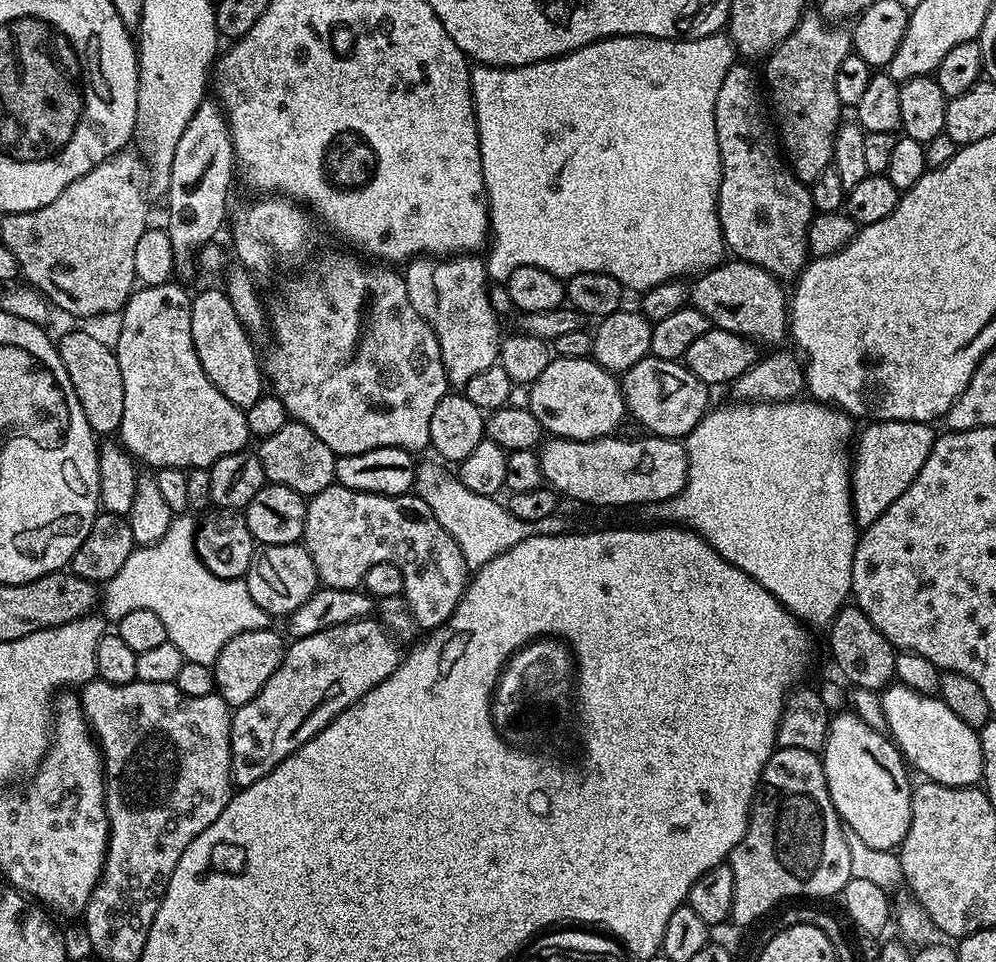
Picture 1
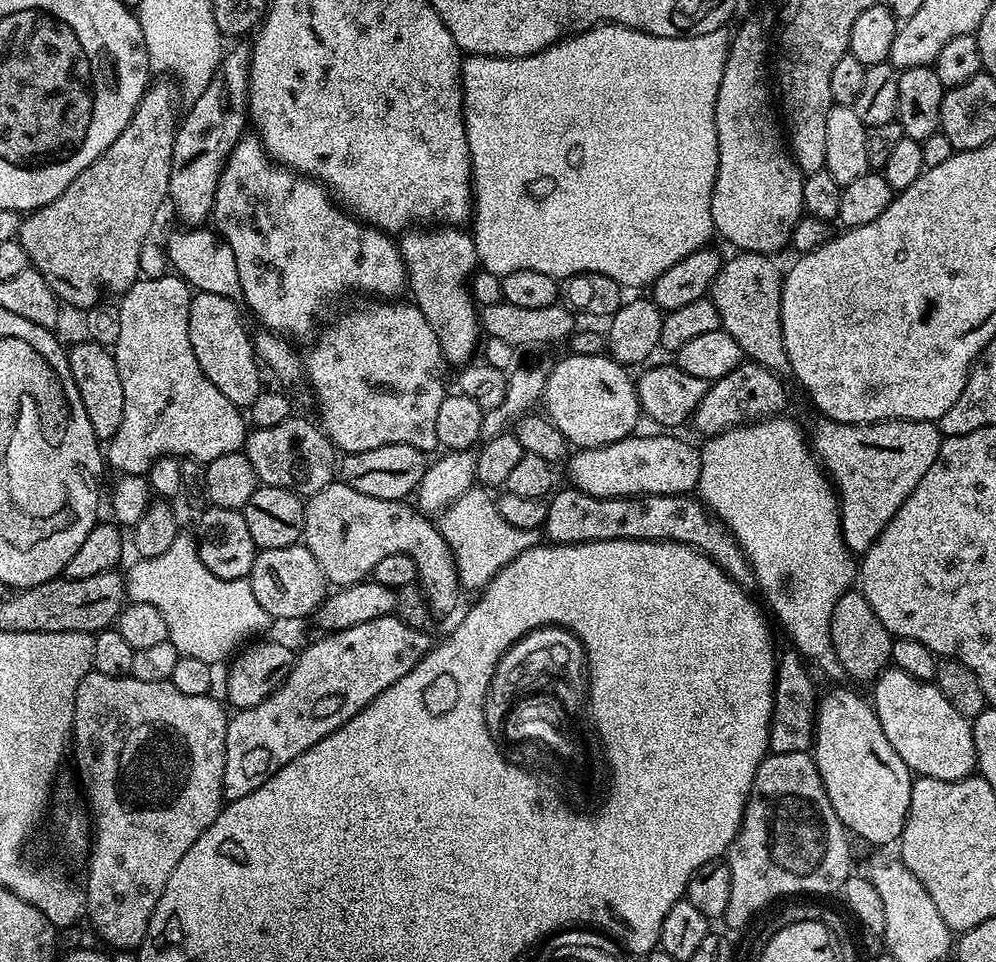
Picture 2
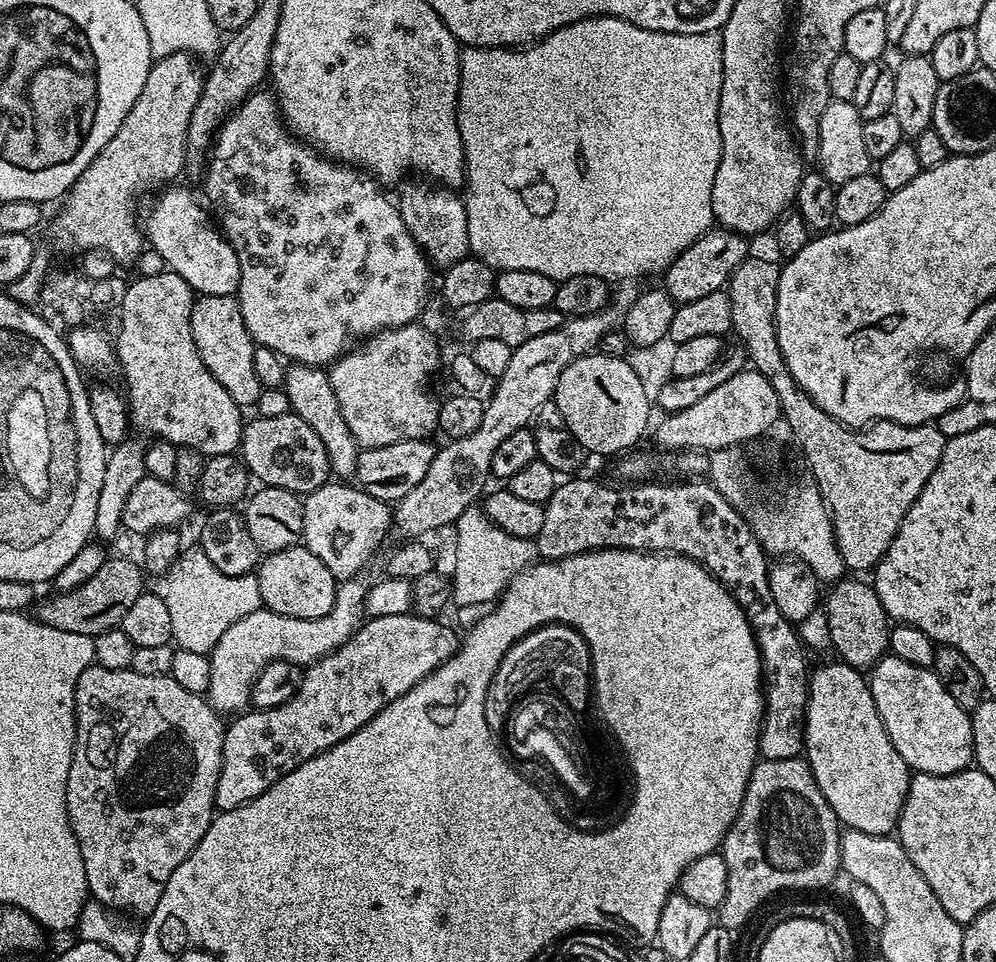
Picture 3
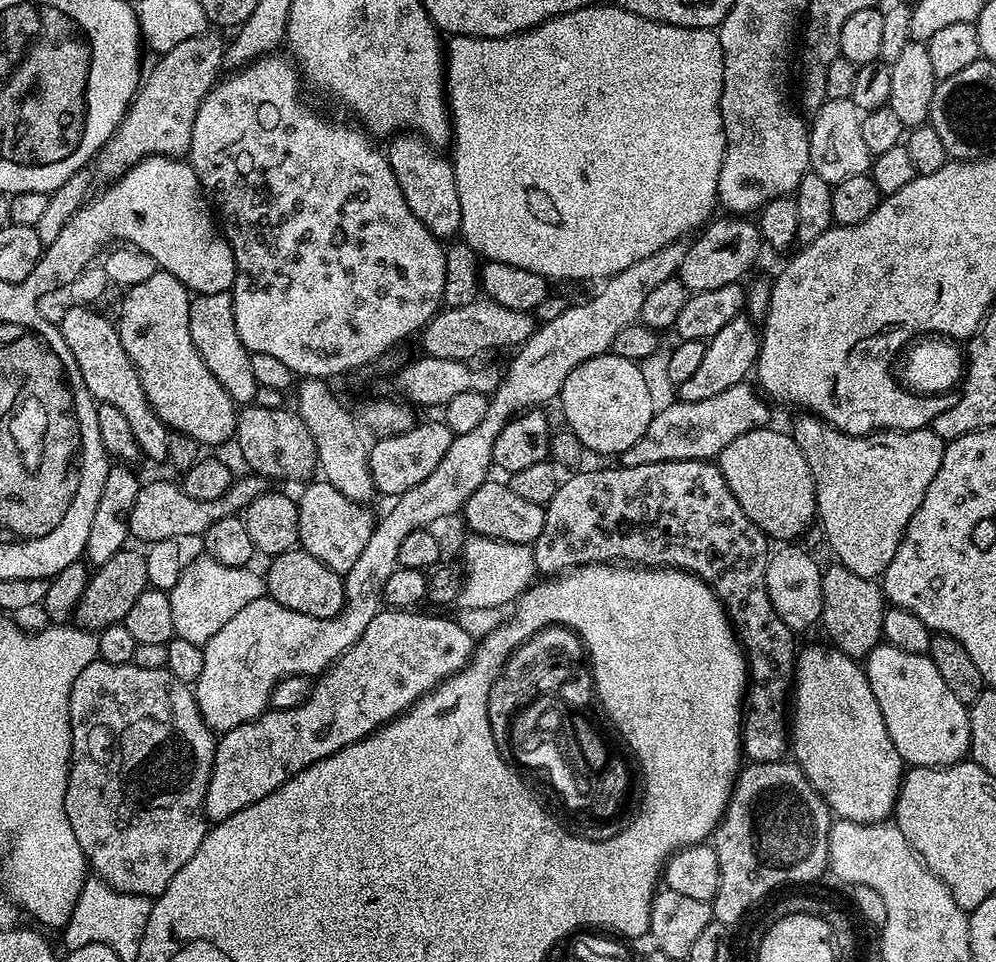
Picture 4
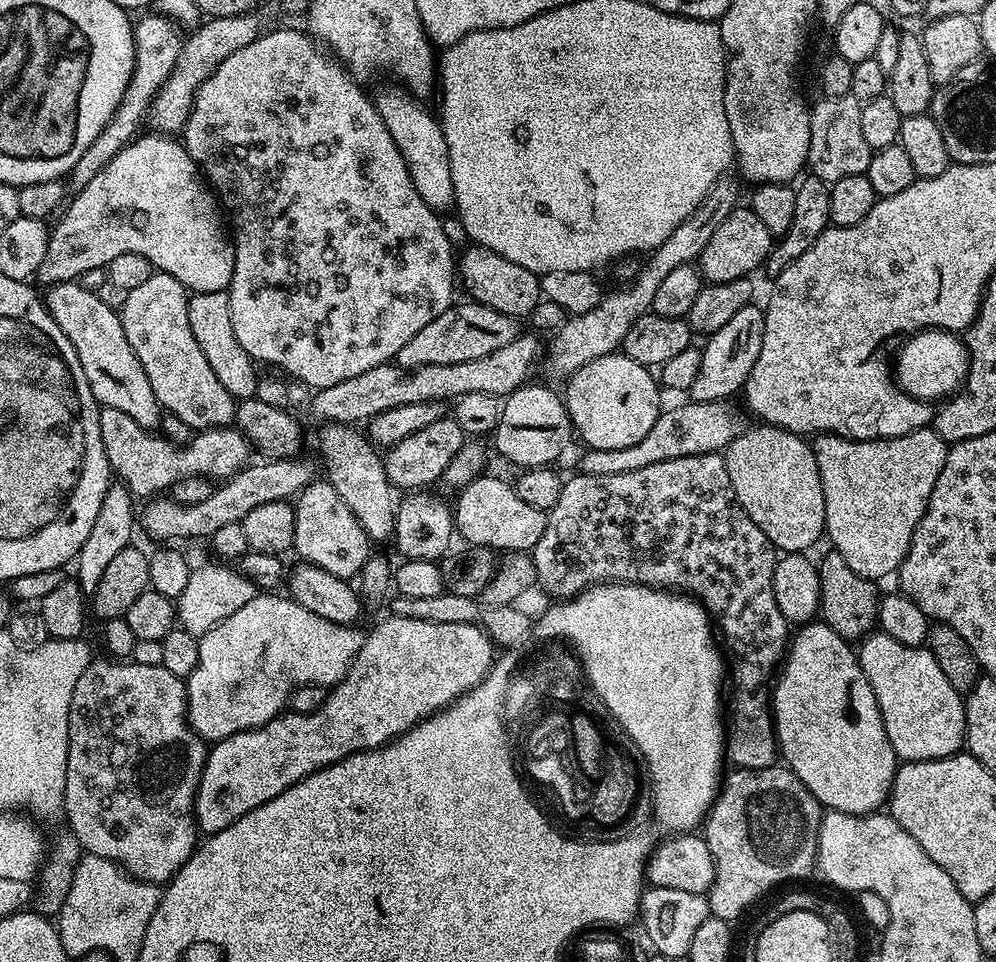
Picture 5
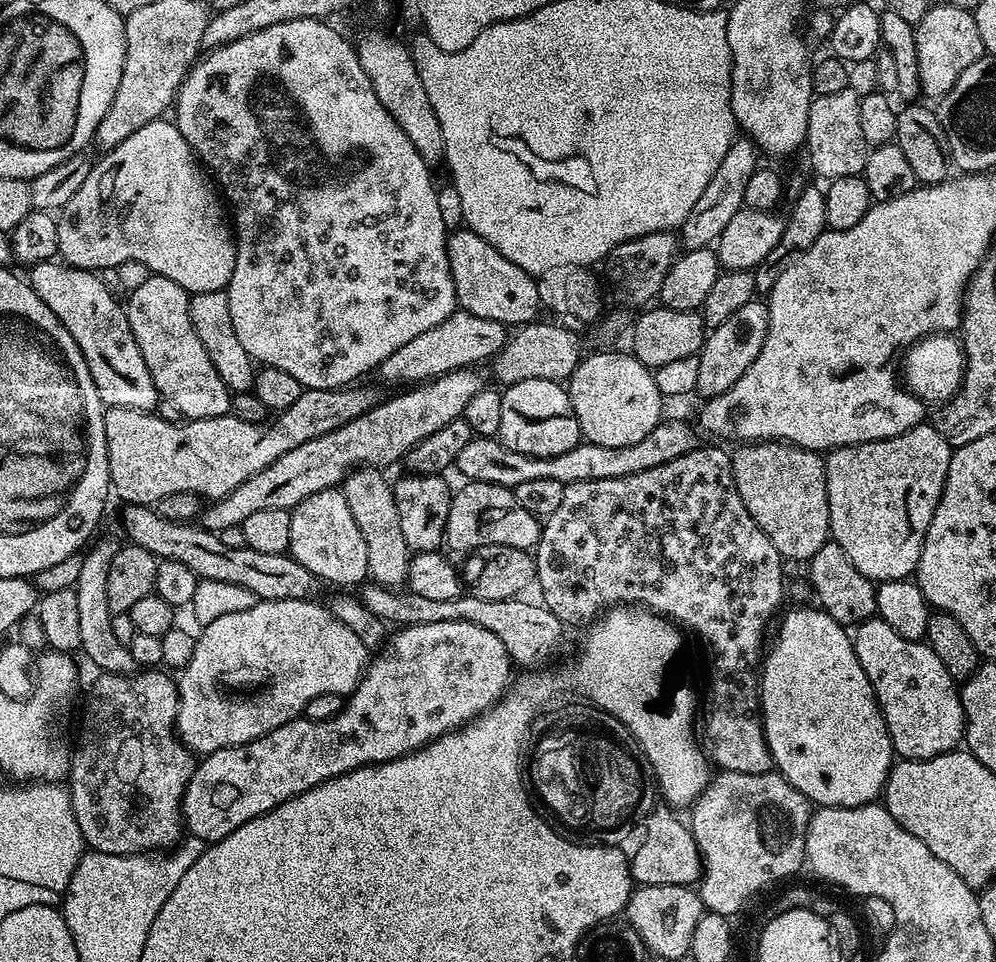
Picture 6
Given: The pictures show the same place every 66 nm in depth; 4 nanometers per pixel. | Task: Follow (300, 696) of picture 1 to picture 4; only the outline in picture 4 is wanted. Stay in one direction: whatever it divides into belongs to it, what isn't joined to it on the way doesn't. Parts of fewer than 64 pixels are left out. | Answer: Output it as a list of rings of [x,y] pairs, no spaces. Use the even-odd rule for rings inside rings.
[[[424,610],[380,611],[370,626],[362,630],[362,638],[358,638],[350,650],[343,652],[325,672],[320,673],[302,706],[263,712],[257,720],[239,724],[234,730],[223,733],[216,742],[216,757],[204,799],[205,817],[215,822],[230,818],[230,814],[238,814],[238,810],[278,790],[306,766],[358,742],[382,725],[404,715],[404,711],[427,692],[433,692],[443,680],[462,671],[474,651],[471,634],[456,620],[427,616],[420,611]]]

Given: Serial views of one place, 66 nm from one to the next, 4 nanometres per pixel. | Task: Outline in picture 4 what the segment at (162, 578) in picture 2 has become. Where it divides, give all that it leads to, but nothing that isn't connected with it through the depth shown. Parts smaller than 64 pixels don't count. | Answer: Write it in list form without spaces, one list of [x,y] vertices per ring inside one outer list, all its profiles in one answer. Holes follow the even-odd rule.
[[[200,554],[197,560],[189,559],[180,572],[178,582],[174,582],[172,591],[168,593],[170,610],[174,614],[176,636],[186,642],[203,646],[210,638],[214,638],[214,634],[218,634],[218,630],[222,630],[222,626],[226,626],[226,622],[230,622],[230,618],[234,618],[234,614],[238,614],[238,610],[250,606],[250,602],[265,599],[265,577],[261,573],[256,573],[254,569],[255,567],[252,566],[247,568],[222,566],[222,562],[218,562],[213,556],[207,554]]]

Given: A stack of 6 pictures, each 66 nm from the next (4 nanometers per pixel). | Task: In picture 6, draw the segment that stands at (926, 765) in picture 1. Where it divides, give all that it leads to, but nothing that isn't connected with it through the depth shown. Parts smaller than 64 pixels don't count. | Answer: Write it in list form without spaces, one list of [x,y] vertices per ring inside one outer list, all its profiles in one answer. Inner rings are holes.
[[[879,618],[855,625],[852,645],[870,678],[876,705],[884,715],[892,750],[905,760],[929,760],[953,751],[964,740],[964,711],[957,681],[924,640],[907,640]]]

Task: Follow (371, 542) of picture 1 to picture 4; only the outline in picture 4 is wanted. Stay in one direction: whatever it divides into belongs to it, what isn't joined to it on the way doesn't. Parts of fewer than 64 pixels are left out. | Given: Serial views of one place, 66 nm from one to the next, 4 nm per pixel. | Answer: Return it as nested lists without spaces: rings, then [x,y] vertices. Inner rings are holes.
[[[312,482],[301,496],[298,496],[299,547],[309,552],[330,570],[346,574],[358,562],[362,550],[366,550],[366,542],[370,542],[370,534],[374,527],[374,516],[371,516],[365,505],[356,504],[346,494],[338,494],[334,486],[327,482]]]

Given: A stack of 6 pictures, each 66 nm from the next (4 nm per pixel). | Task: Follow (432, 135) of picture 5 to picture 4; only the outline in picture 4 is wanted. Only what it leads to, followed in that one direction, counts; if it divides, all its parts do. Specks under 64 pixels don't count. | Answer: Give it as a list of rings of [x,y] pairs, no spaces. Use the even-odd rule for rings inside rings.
[[[396,134],[388,143],[388,161],[398,178],[398,186],[406,198],[406,204],[410,206],[414,216],[437,238],[455,237],[460,231],[460,207],[451,159],[437,151],[419,134]]]

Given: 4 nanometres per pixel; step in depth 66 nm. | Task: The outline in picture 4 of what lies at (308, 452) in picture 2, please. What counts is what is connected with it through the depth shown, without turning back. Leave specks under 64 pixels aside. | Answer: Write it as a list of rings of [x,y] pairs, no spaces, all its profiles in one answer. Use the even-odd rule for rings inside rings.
[[[255,402],[241,407],[236,414],[234,444],[240,447],[241,458],[252,467],[249,469],[255,475],[265,477],[269,481],[308,482],[317,475],[314,438],[310,438],[310,430],[306,430],[306,422],[302,422],[300,415],[287,407],[263,408]]]

